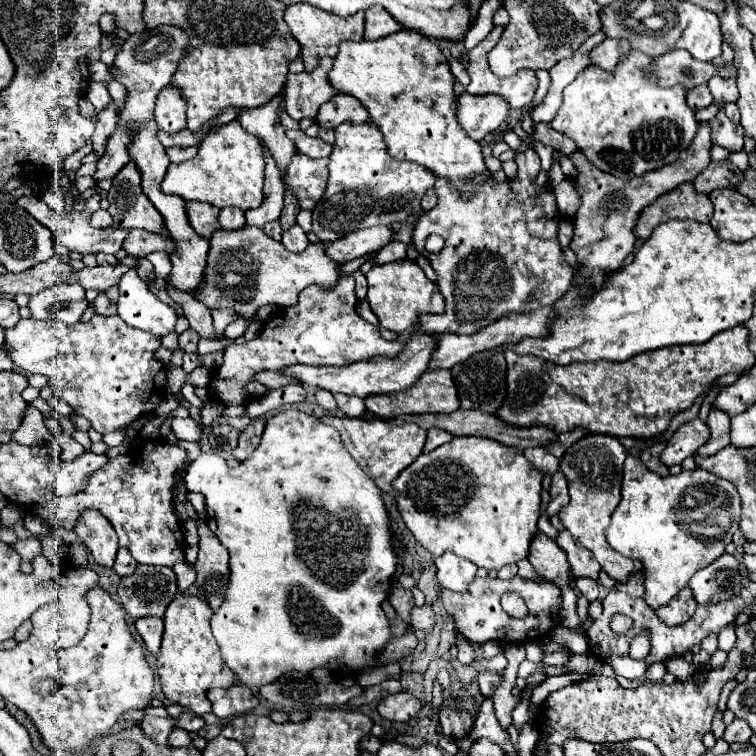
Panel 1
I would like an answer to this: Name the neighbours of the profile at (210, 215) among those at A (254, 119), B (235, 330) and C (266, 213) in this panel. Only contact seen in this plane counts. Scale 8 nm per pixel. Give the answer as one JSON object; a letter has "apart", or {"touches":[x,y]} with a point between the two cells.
{"A":"apart","B":"apart","C":"apart"}

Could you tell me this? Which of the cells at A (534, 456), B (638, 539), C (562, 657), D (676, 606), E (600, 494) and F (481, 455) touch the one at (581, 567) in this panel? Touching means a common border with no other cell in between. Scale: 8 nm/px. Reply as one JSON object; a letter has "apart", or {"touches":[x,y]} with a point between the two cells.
{"A":"apart","B":"apart","C":"apart","D":"apart","E":{"touches":[584,546]},"F":{"touches":[564,552]}}

